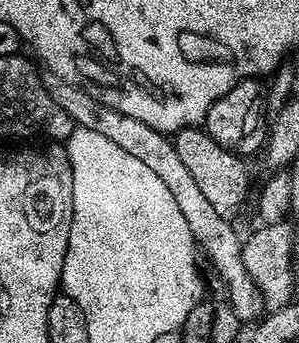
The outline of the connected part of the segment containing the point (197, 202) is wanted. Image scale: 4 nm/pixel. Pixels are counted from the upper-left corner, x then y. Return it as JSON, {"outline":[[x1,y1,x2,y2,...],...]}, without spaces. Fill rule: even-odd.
{"outline":[[47,72,42,75,42,79,43,87,46,88,47,95,53,100,53,104,75,126,84,126,93,132,101,132,105,140,113,140,117,148,129,152,129,156,137,156,137,160,141,160,141,164,146,164,153,171,153,176,158,176,161,184,169,188,169,193,173,195,177,208,181,208,181,216,185,216,185,224,189,224,189,232,195,238,196,247,202,253,203,250,207,253,219,272,220,280,227,285,226,301,233,308,240,323,247,324,251,321,254,323,260,317,261,303,255,285,249,280,249,274,245,272,245,258,241,253,241,234,231,227,232,223,228,219,222,218,209,205,209,200,201,193,198,184,193,181,189,168,185,168,181,156,177,156,174,141,161,131,149,128,149,124,141,124,141,120,133,120,133,116,125,116,101,104,92,94,79,86,69,84,61,76]]}

